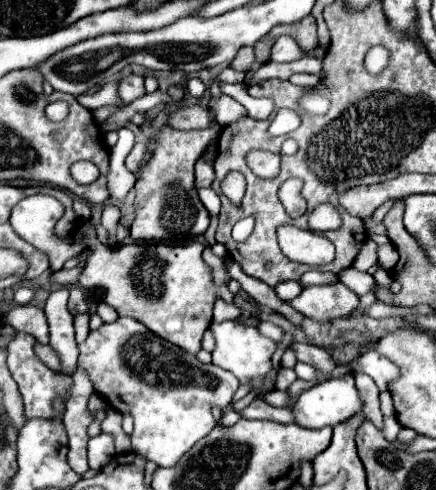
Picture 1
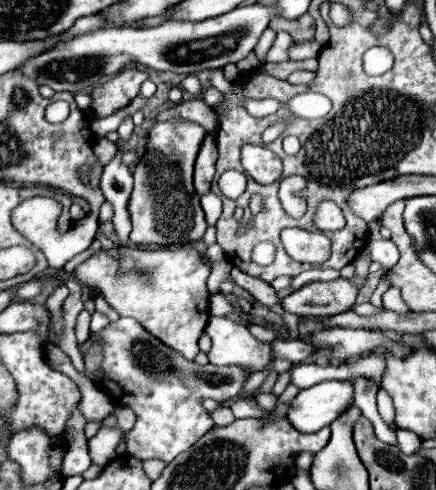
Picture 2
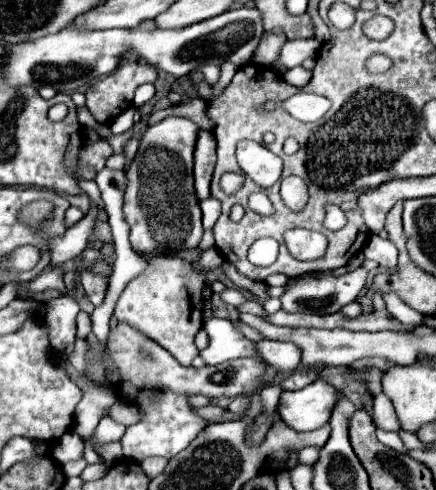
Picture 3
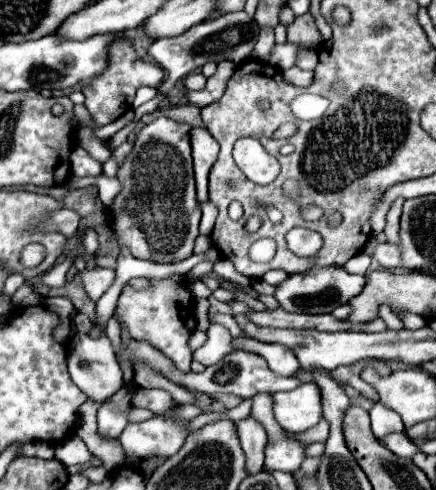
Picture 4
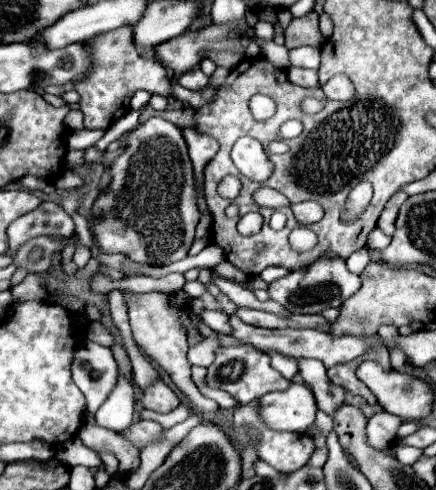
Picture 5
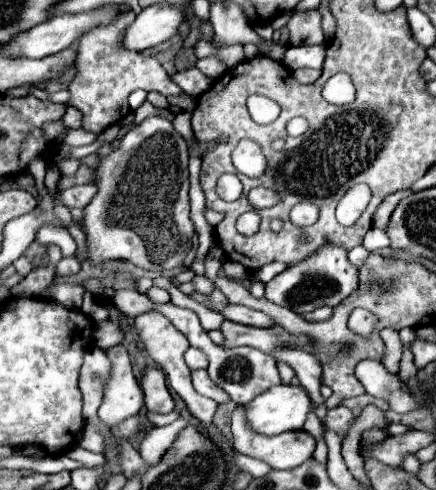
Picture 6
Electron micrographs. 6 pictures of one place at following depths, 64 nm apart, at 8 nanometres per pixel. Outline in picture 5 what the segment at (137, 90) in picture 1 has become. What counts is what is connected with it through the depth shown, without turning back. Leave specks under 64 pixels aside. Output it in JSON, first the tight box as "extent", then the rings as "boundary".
{"extent":[76,26,228,130],"boundary":[[[122,26],[118,30],[100,34],[92,40],[88,40],[92,46],[92,70],[88,72],[88,76],[80,82],[76,82],[76,90],[82,96],[80,98],[80,108],[84,112],[84,126],[94,130],[94,128],[108,128],[112,126],[118,118],[122,118],[124,114],[128,114],[130,110],[130,98],[134,96],[136,90],[144,88],[152,94],[162,94],[162,96],[170,96],[174,94],[174,98],[188,102],[192,108],[202,108],[204,104],[208,104],[210,100],[214,100],[216,92],[220,90],[220,84],[224,84],[224,80],[228,78],[228,68],[218,66],[216,72],[210,76],[210,82],[206,88],[202,90],[186,90],[178,84],[174,84],[172,80],[168,80],[166,76],[166,68],[150,58],[142,58],[138,56],[134,42],[132,42],[132,28],[130,26]]]}

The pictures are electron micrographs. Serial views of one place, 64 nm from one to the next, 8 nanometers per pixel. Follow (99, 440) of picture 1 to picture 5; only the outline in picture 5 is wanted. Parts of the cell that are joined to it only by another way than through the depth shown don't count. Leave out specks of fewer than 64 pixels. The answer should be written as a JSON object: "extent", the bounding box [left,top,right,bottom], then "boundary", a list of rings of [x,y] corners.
{"extent":[96,372,136,432],"boundary":[[[120,372],[116,388],[110,392],[108,400],[96,412],[96,422],[112,432],[122,432],[134,422],[134,406],[136,406],[136,388]]]}

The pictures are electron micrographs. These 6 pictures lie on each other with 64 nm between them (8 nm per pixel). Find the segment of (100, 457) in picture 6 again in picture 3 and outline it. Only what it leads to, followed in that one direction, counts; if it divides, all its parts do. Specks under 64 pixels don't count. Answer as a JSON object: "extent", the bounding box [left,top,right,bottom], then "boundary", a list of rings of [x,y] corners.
{"extent":[52,432,84,464],"boundary":[[[66,432],[58,440],[56,448],[52,450],[52,458],[60,464],[64,464],[68,460],[76,460],[80,456],[84,456],[84,440],[76,432]]]}

